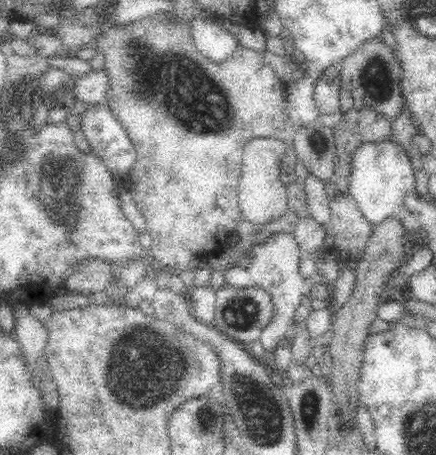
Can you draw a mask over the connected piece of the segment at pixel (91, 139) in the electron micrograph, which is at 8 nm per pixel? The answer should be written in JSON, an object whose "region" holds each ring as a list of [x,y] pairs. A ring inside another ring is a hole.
{"region":[[[92,103],[90,107],[86,107],[82,113],[78,114],[78,118],[85,141],[91,147],[90,153],[100,159],[100,162],[106,166],[106,169],[112,173],[112,177],[118,182],[136,159],[136,150],[126,135],[126,130],[106,104]]]}

